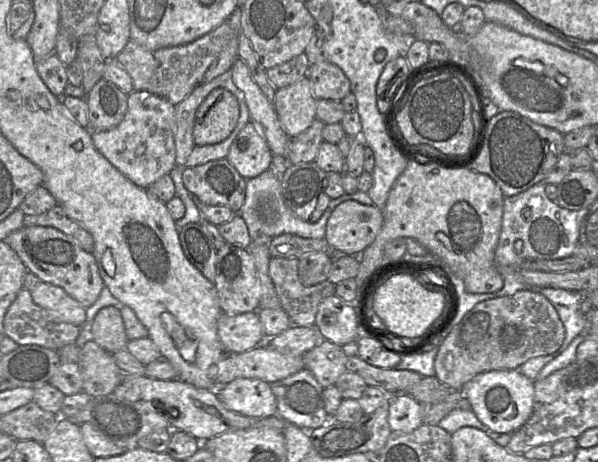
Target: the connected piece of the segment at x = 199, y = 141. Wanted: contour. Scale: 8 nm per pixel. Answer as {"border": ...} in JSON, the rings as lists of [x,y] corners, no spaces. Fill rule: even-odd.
{"border":[[[213,89],[195,112],[193,141],[196,145],[212,145],[224,141],[234,130],[239,118],[236,97],[227,89]]]}

